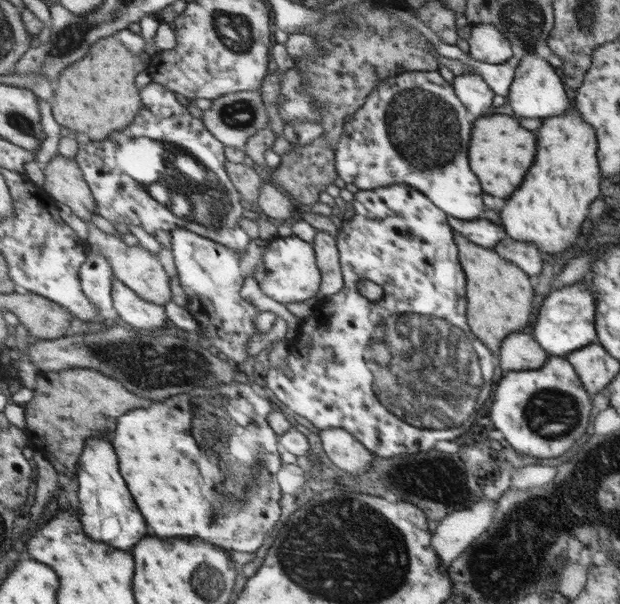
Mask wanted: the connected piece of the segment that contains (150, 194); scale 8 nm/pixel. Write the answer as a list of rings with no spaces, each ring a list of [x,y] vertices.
[[[155,81],[142,88],[142,104],[145,105],[142,107],[142,115],[138,115],[138,119],[134,119],[134,123],[130,125],[130,133],[134,135],[123,133],[108,143],[80,140],[76,161],[85,173],[85,179],[97,200],[98,213],[112,223],[143,227],[171,251],[172,232],[178,228],[188,228],[240,254],[247,251],[253,239],[239,224],[239,219],[244,217],[240,203],[240,199],[244,197],[230,180],[226,169],[225,145],[205,126],[203,120],[197,119],[176,99],[171,89]]]

